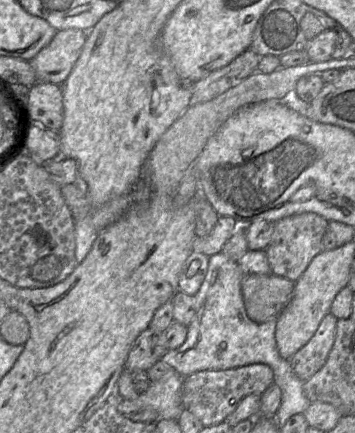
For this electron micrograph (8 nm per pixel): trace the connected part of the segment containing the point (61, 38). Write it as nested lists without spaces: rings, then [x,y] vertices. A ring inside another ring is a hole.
[[[77,28],[57,31],[51,42],[29,60],[38,82],[63,84],[81,54],[86,37],[87,32]]]

